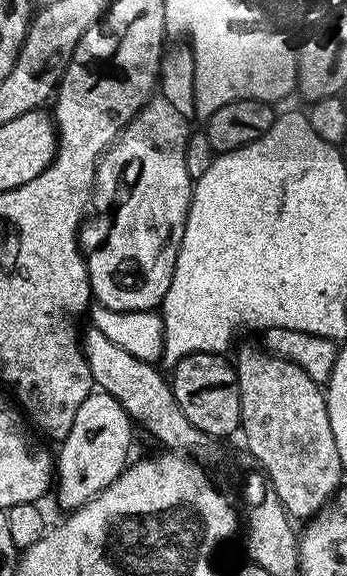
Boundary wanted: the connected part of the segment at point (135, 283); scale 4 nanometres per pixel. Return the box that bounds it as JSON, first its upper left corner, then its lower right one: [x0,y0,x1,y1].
[87,48,195,311]

